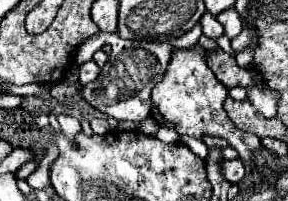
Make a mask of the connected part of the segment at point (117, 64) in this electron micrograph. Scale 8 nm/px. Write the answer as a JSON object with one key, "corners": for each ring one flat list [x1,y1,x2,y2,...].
{"corners":[[99,32,97,36,111,46,111,54,97,80,83,86,83,98,93,108,105,112,115,120,133,120,141,124,141,120,145,120,151,114,151,90,157,86,159,80,163,80,173,54,173,46,171,42,157,40,139,40,137,46,137,42,123,40,119,34]]}

